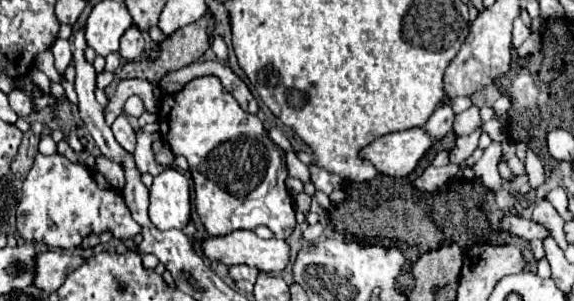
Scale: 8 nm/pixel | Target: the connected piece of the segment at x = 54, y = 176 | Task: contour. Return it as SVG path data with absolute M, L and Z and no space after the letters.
M37 155L23 181L23 195L17 205L17 231L25 241L45 243L59 249L75 249L89 233L111 231L121 241L133 239L142 228L133 221L123 195L113 189L99 189L87 167L71 163L65 155Z

